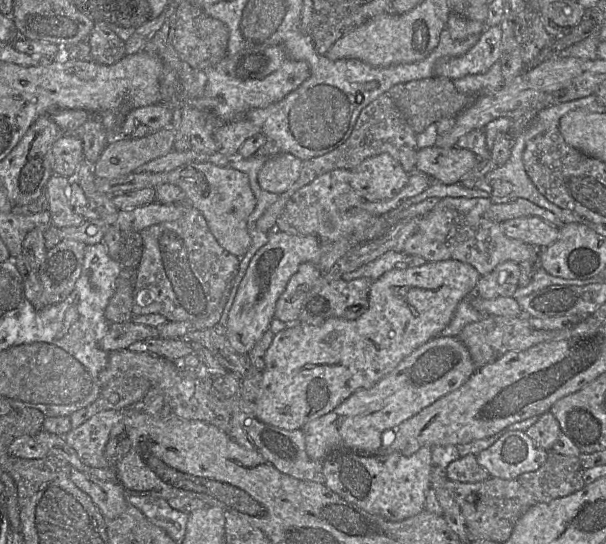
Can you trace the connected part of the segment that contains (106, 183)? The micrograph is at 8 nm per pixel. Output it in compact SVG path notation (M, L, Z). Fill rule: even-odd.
M189 163L174 170L161 173L130 173L114 179L95 177L96 189L109 196L115 196L126 192L140 190L144 188L155 188L162 184L173 184L178 186L184 193L186 200L204 217L208 228L217 242L226 251L241 258L251 245L251 235L248 228L247 219L256 206L256 198L250 187L248 175L230 166L220 167L212 163Z

